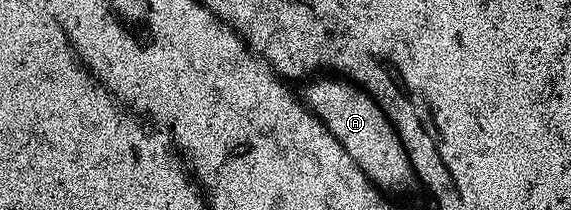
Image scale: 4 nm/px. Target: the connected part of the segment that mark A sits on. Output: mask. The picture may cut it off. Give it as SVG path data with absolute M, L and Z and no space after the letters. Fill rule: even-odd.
M323 75L311 79L305 86L305 105L316 118L322 120L324 127L350 152L350 160L362 168L364 175L384 192L400 190L409 181L413 181L412 165L406 156L406 148L402 148L402 140L398 140L398 132L394 132L394 124L386 120L386 112L378 108L378 104L367 92L354 82L340 76Z

